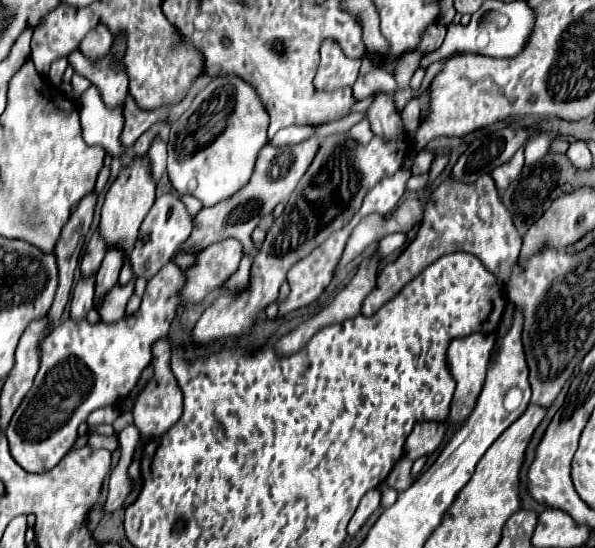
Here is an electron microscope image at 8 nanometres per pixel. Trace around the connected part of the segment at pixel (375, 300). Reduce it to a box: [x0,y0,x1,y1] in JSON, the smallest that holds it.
[360,173,522,317]

